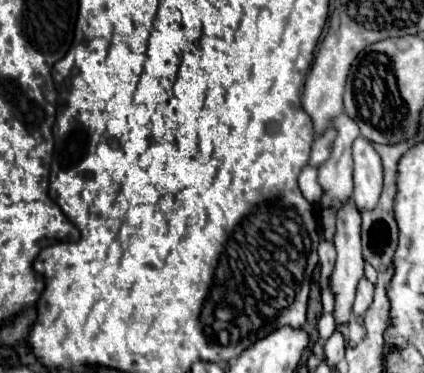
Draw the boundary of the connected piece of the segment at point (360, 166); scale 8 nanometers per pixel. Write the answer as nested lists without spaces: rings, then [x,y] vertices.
[[[358,136],[352,144],[354,156],[354,194],[352,200],[358,210],[376,206],[382,190],[382,164],[370,140]]]

